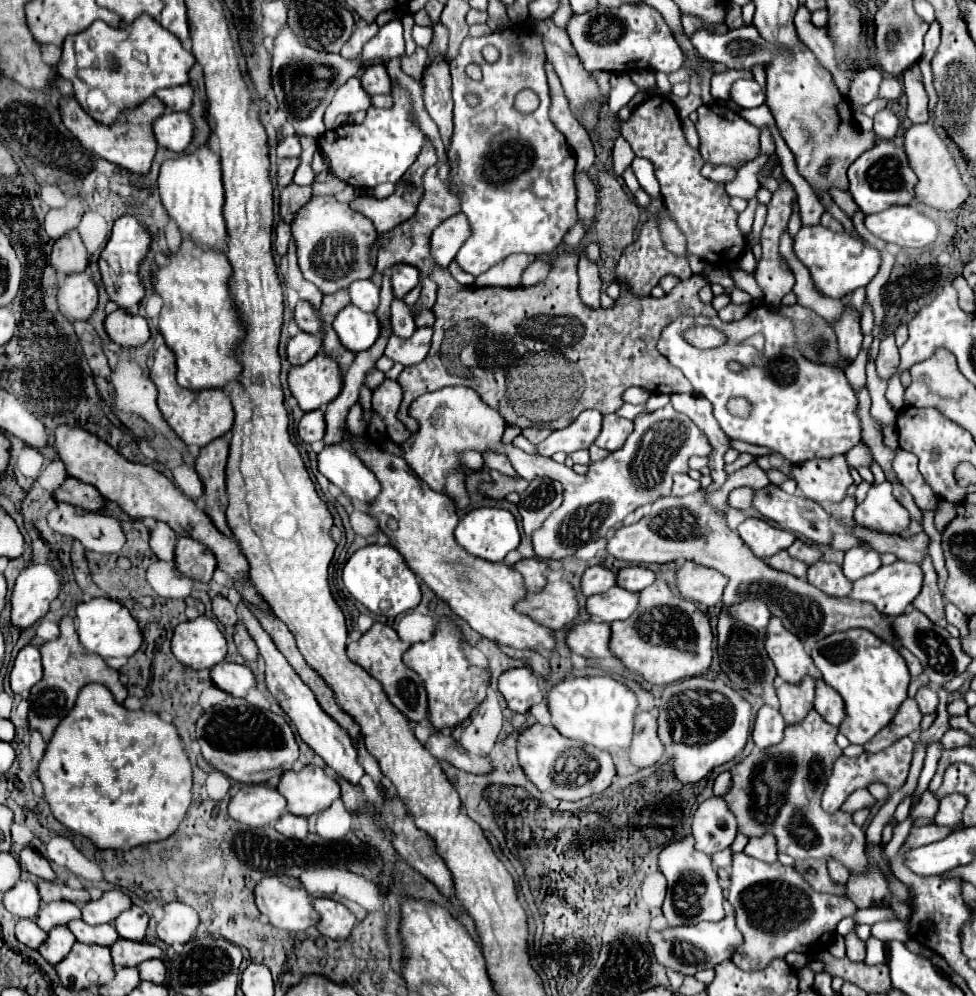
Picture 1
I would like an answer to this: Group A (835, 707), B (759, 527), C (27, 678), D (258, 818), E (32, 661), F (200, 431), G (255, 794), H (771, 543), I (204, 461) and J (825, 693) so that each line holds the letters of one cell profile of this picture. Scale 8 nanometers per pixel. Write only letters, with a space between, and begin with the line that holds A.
A J
B H
C E
D G
F
I

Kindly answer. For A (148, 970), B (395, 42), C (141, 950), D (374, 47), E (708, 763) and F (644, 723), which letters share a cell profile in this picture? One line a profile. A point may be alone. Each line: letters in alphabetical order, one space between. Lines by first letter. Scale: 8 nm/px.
A
B D
C
E
F

